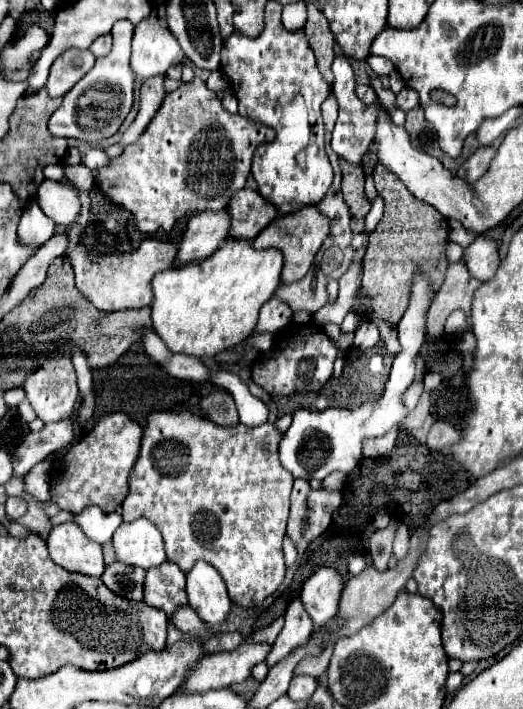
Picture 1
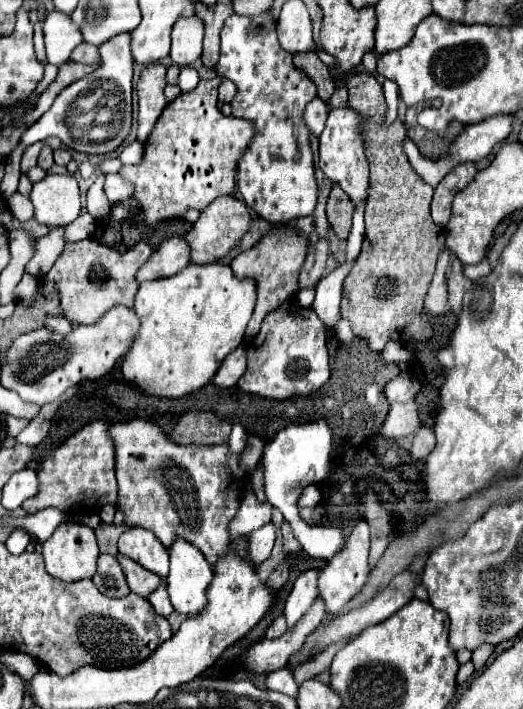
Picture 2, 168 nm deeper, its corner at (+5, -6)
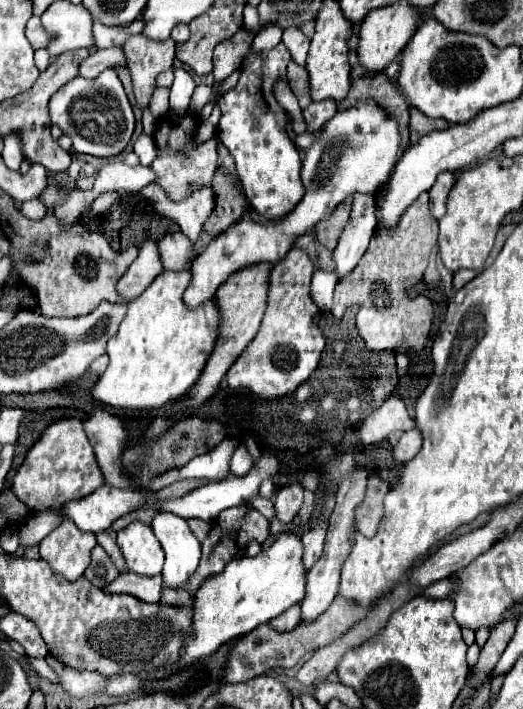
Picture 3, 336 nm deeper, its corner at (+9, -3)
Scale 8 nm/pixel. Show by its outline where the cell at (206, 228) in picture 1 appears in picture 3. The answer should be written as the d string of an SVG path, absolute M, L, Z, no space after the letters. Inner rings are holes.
M148 240L140 248L140 254L134 260L134 264L126 270L126 274L116 284L120 300L130 302L134 298L138 298L152 284L152 280L158 274L162 274L162 262L160 262L160 256L156 250L156 242Z

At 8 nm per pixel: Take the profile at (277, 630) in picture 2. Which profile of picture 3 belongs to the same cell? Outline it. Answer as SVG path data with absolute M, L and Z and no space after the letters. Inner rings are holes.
M294 604L294 606L288 608L286 612L282 612L280 616L276 616L274 620L270 620L270 624L272 624L278 632L286 632L286 630L292 630L292 628L298 626L300 614L302 614L302 612L300 612L300 606Z

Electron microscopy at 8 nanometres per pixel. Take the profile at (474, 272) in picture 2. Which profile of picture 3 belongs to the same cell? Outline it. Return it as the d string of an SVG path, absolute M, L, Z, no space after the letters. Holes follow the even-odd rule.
M458 270L456 274L454 274L454 282L452 282L452 288L454 290L460 290L464 284L468 284L474 276L476 276L478 272L476 270Z

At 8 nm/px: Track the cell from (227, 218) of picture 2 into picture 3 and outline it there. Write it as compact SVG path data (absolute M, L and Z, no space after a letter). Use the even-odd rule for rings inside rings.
M182 232L166 234L158 242L158 254L162 258L162 268L164 270L182 270L190 268L190 262L194 258L192 254L192 244Z

